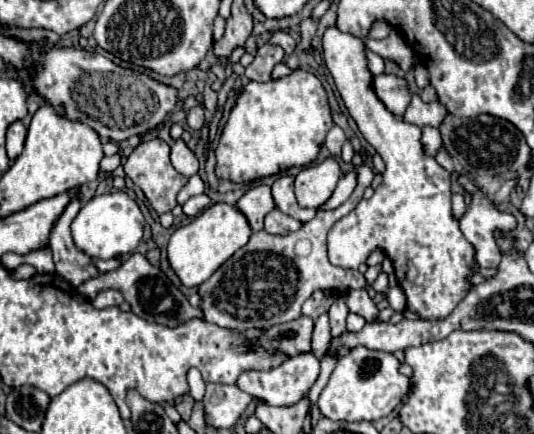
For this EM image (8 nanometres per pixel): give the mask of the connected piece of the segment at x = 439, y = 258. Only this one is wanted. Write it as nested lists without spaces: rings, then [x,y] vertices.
[[[331,26],[323,36],[323,58],[347,106],[347,112],[355,120],[359,132],[377,150],[383,162],[387,162],[387,168],[383,172],[383,182],[375,190],[371,200],[361,200],[351,214],[341,218],[329,230],[329,238],[327,238],[329,260],[341,268],[359,268],[359,264],[363,264],[375,248],[383,250],[395,264],[399,286],[407,296],[407,310],[419,312],[421,318],[445,318],[465,298],[465,294],[471,288],[467,284],[467,276],[471,274],[469,264],[473,262],[475,256],[473,246],[465,240],[465,236],[459,230],[459,222],[451,214],[451,174],[443,170],[435,162],[435,158],[423,156],[421,142],[419,142],[421,128],[415,124],[407,124],[397,116],[389,114],[383,102],[379,102],[377,96],[373,94],[371,72],[367,70],[365,44],[361,38],[339,32],[335,26]]]

